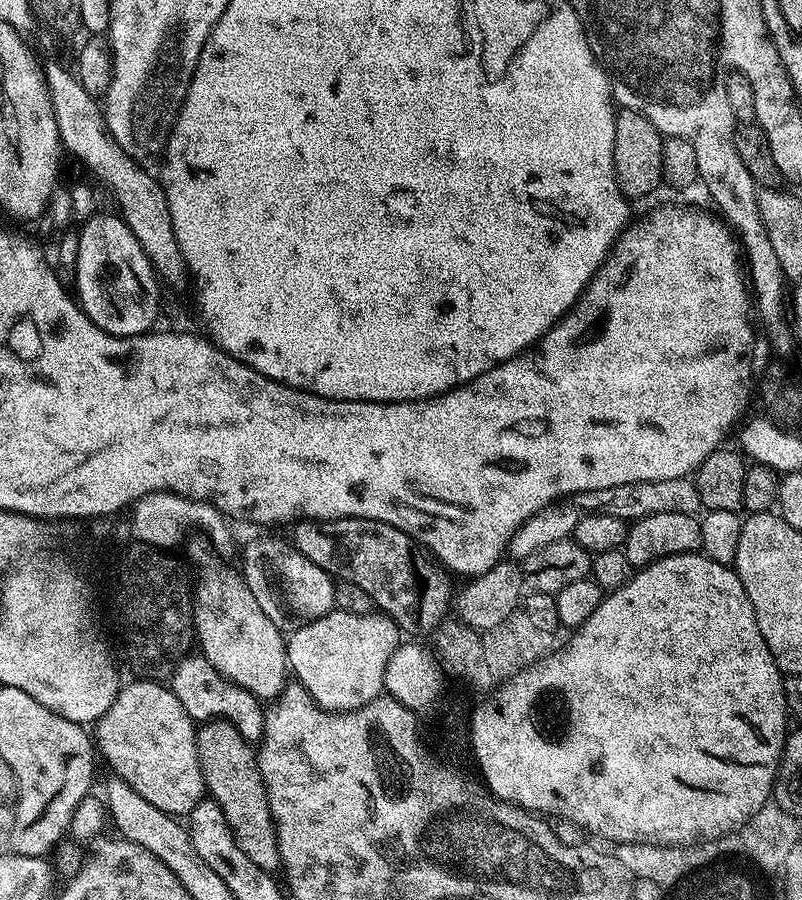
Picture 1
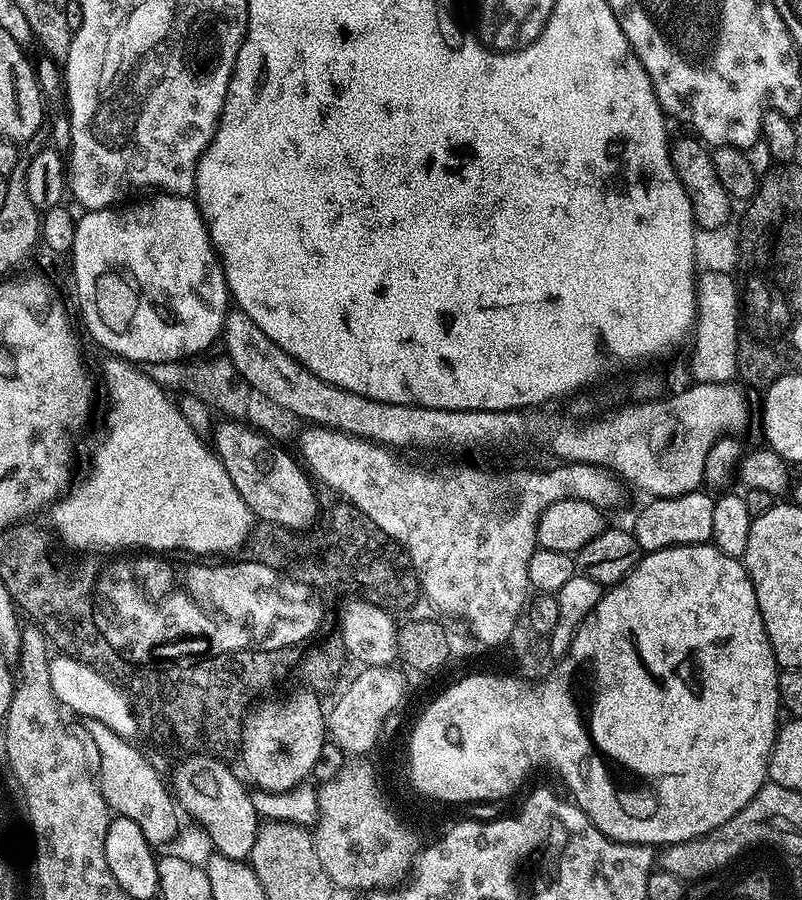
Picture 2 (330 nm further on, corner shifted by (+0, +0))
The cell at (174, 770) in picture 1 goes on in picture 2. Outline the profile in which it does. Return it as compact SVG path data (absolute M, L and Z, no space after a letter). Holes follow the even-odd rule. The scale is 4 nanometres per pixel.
M216 754L208 756L188 756L176 768L172 780L170 776L170 788L176 797L176 803L185 813L188 812L204 827L206 835L212 839L212 848L217 852L226 854L228 858L247 861L252 855L252 847L256 841L256 829L258 817L256 814L256 802L253 793L244 789L244 784L220 761Z

